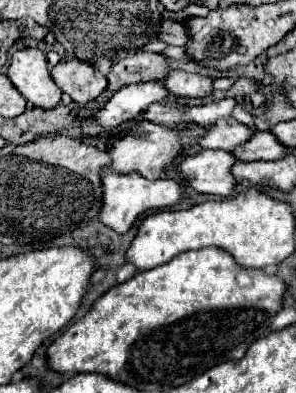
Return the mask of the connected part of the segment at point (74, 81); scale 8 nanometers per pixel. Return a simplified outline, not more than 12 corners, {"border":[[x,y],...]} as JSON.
{"border":[[77,58],[51,70],[55,84],[81,106],[107,88],[99,68]]}

